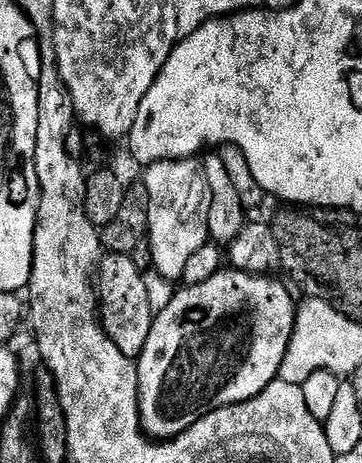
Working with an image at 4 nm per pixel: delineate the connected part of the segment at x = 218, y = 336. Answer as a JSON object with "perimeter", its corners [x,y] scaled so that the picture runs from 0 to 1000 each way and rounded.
{"perimeter":[[[613,581],[555,613],[508,618],[503,624],[486,626],[478,650],[467,650],[464,663],[428,680],[428,700],[417,704],[412,737],[401,737],[401,754],[387,762],[378,778],[384,797],[384,914],[395,922],[398,940],[428,952],[478,950],[500,935],[511,935],[511,927],[522,927],[544,909],[555,909],[555,901],[566,901],[613,879],[688,866],[718,853],[746,827],[757,827],[771,816],[776,780],[787,780],[787,754],[798,754],[798,728],[809,728],[820,646],[804,639],[807,622],[790,609],[782,609],[785,613],[768,611],[765,605],[749,600],[760,598],[746,592],[693,594],[685,585]]]}

